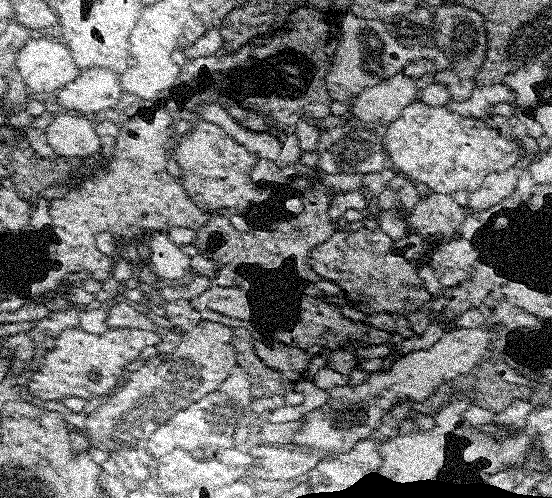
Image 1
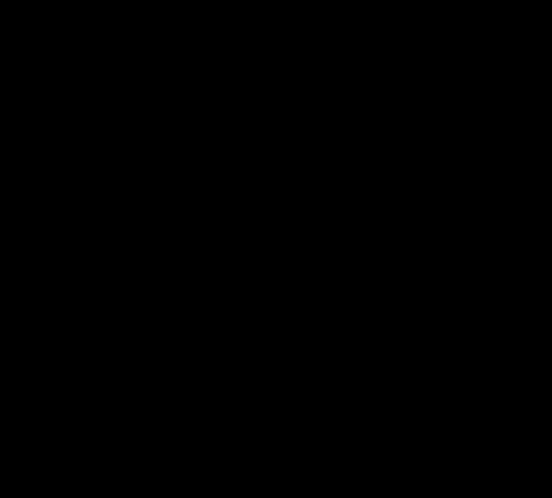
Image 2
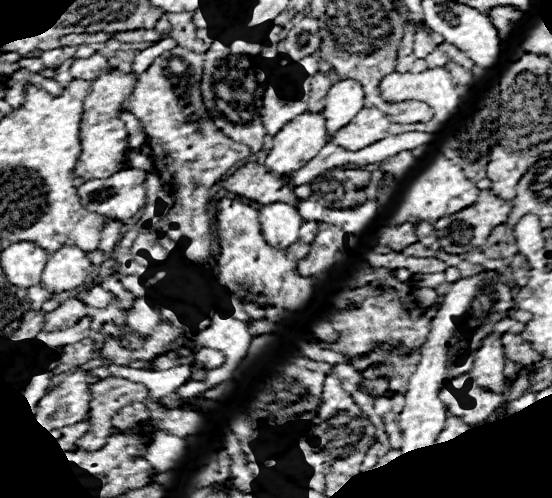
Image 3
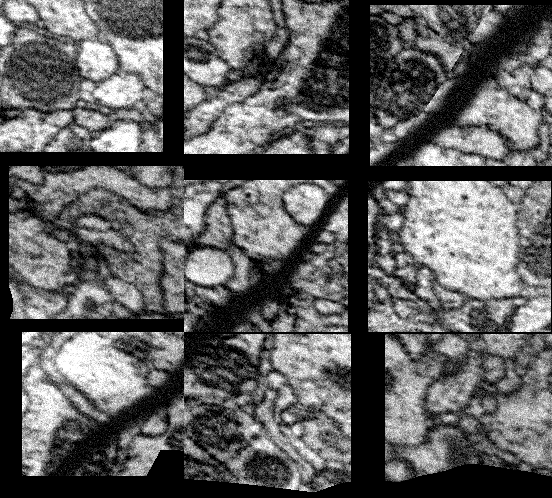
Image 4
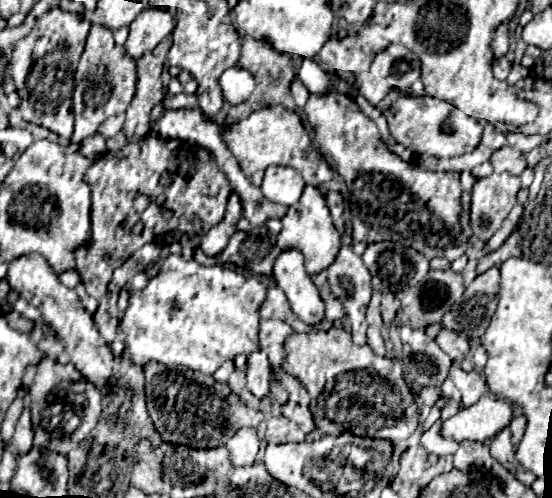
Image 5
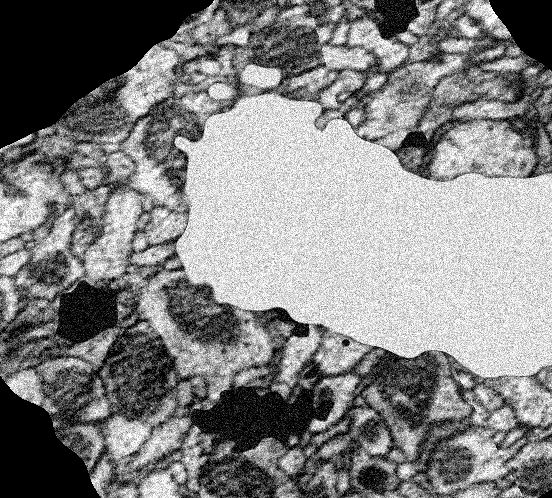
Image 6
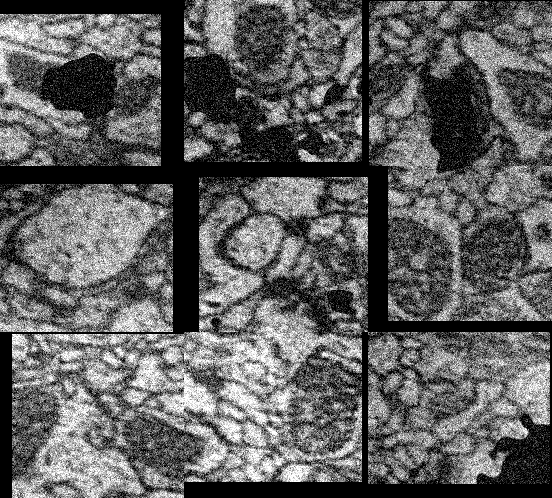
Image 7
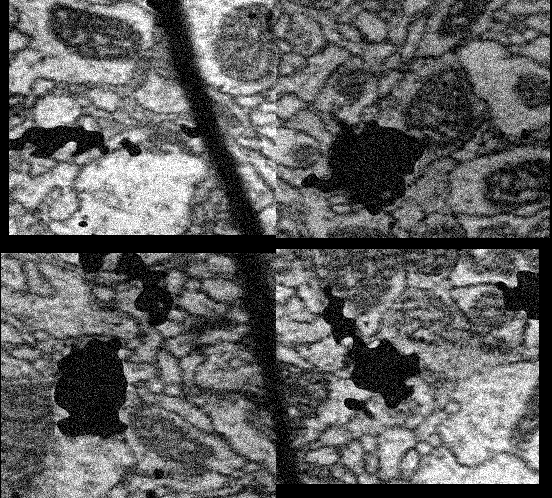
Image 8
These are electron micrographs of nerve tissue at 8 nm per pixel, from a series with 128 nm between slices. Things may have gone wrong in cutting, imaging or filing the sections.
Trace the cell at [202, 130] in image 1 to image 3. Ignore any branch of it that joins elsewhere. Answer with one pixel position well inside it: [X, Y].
[254, 268]

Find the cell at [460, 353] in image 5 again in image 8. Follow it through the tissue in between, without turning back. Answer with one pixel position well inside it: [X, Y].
[308, 84]

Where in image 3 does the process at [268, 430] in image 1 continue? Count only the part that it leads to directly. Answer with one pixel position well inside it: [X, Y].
[394, 430]

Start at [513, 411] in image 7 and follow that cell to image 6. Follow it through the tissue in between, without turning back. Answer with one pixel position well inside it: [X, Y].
[9, 266]

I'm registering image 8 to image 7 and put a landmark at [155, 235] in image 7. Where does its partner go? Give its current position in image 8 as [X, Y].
[202, 195]

